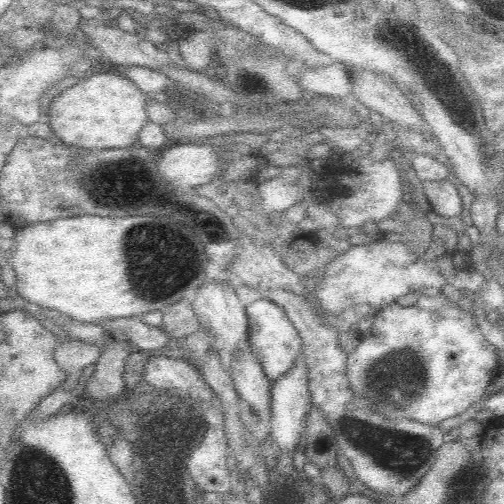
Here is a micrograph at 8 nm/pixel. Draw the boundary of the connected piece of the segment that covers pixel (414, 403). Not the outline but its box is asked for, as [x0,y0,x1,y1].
[348,302,502,426]

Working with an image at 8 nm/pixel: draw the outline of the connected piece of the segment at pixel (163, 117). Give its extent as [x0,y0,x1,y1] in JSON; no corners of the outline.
[50,72,178,154]

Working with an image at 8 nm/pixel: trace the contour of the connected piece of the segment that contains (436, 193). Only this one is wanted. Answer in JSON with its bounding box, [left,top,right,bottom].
[418,178,462,220]

